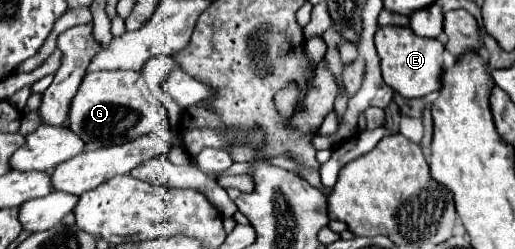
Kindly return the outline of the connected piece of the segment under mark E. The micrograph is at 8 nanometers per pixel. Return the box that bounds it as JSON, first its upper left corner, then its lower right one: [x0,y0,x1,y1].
[375,27,443,99]

